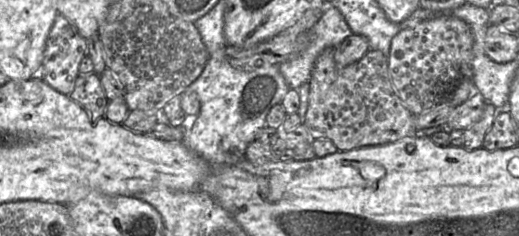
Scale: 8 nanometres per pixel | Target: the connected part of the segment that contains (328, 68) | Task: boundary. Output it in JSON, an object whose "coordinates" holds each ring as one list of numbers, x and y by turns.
{"coordinates":[[336,47,326,48,316,59,309,83,308,108,303,121,311,138,328,139,338,151,384,145,419,134,413,115,402,103,393,87,388,69,388,57,379,50,369,50,356,63,339,68,334,56]]}

